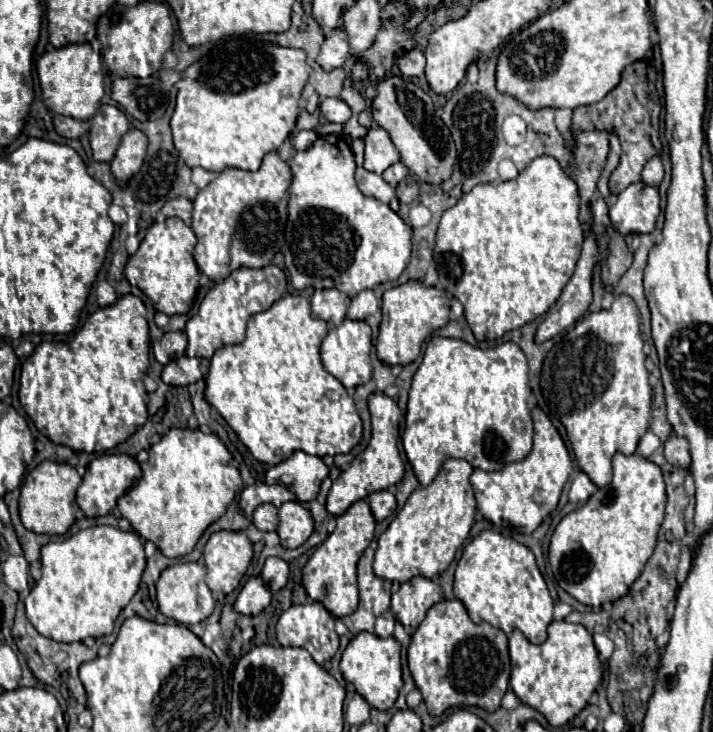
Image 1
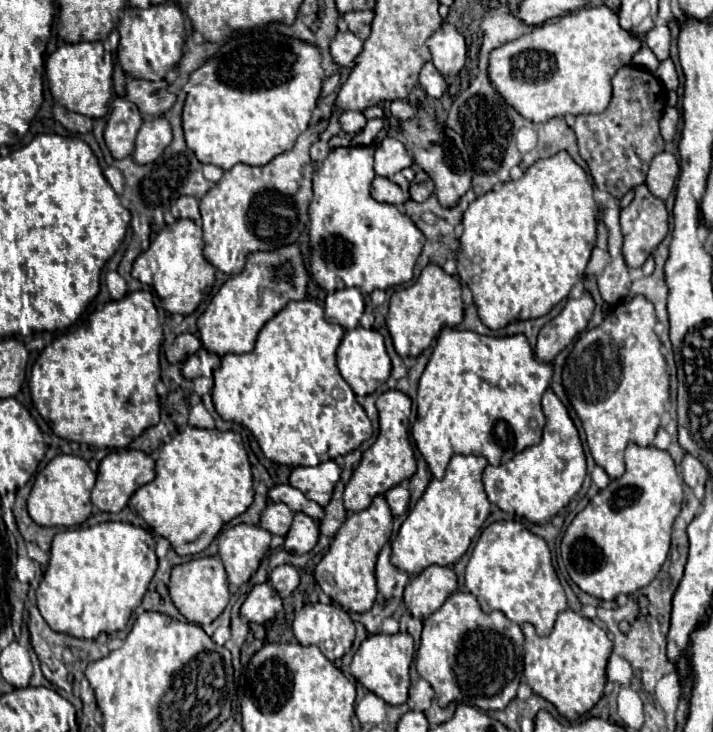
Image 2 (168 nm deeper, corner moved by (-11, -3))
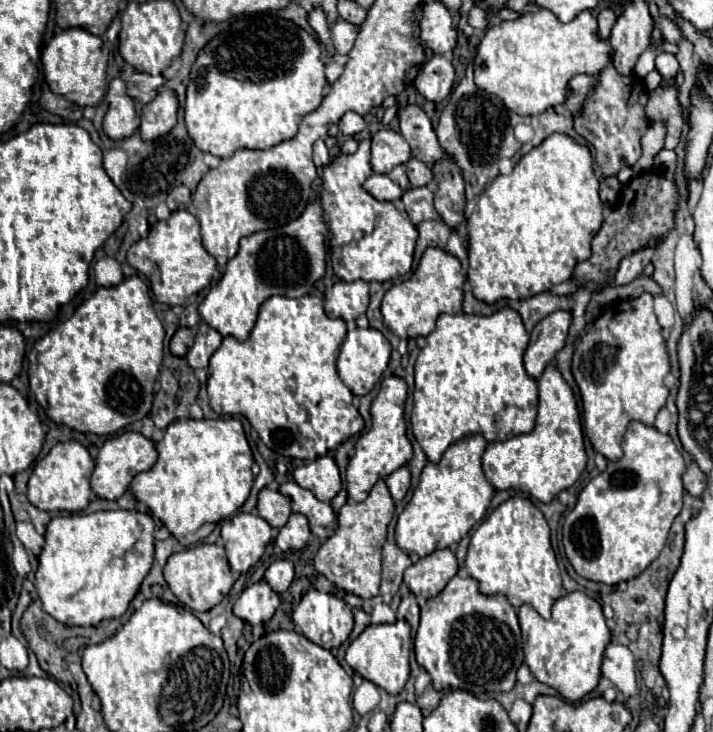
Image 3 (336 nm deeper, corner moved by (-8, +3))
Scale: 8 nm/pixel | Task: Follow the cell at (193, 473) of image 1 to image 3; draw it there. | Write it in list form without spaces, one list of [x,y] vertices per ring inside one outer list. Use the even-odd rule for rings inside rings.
[[[237,418],[175,420],[167,426],[163,440],[157,442],[157,452],[159,458],[155,466],[147,472],[139,472],[133,478],[131,488],[135,492],[135,498],[139,502],[145,502],[151,514],[157,516],[183,546],[197,544],[199,540],[209,536],[221,520],[233,516],[245,504],[253,486],[253,452],[245,438],[243,424]]]

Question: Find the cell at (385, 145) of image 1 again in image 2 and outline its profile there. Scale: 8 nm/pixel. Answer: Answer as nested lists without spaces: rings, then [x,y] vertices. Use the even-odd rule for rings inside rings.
[[[386,136],[380,146],[376,148],[376,154],[374,154],[374,170],[378,176],[384,176],[384,178],[390,178],[394,176],[396,172],[400,172],[402,168],[408,168],[412,166],[412,158],[410,154],[406,152],[404,144],[398,140],[398,138],[390,138]]]

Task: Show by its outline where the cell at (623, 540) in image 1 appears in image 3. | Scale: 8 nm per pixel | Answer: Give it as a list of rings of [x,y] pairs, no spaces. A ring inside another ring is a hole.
[[[629,422],[621,446],[623,458],[609,462],[607,468],[581,490],[575,508],[567,514],[563,524],[563,546],[569,562],[583,578],[603,584],[631,580],[659,556],[667,542],[669,528],[683,508],[685,494],[681,482],[685,460],[669,434],[661,434],[655,426],[647,426],[643,422]]]

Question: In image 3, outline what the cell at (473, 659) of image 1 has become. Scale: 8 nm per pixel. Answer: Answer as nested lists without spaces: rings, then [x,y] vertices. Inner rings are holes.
[[[455,576],[449,584],[421,606],[421,624],[415,634],[413,651],[419,666],[423,666],[431,678],[435,690],[469,690],[479,698],[489,698],[495,692],[509,692],[515,686],[515,672],[523,664],[521,630],[515,608],[503,594],[485,596],[479,592],[479,582],[471,576]]]

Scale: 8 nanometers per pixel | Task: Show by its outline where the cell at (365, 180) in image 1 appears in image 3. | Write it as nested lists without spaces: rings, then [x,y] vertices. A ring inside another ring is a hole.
[[[373,174],[367,178],[367,182],[363,184],[365,190],[377,198],[377,200],[387,200],[387,202],[395,202],[401,198],[403,190],[397,186],[397,182],[393,182],[387,174]]]

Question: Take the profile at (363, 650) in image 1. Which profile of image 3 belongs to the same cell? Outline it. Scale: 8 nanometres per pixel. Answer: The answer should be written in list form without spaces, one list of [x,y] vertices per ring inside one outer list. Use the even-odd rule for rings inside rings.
[[[397,620],[393,624],[367,626],[347,648],[347,664],[357,670],[365,680],[371,680],[389,694],[399,694],[409,680],[409,652],[411,652],[411,628],[407,622]]]

